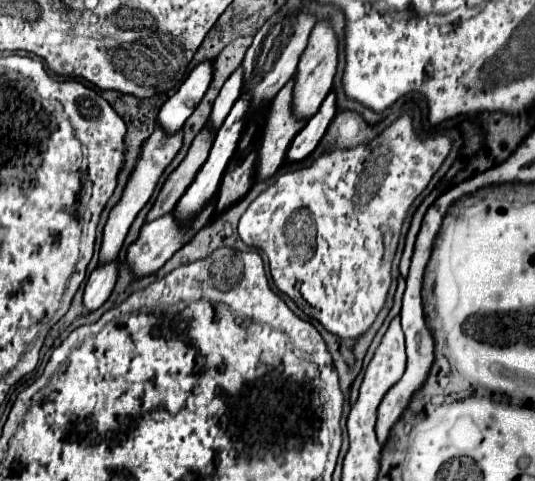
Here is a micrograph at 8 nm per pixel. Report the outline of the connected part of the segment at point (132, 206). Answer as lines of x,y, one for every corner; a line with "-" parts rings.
156,129
156,131
144,141
144,145
140,147
140,155
138,155
138,159
136,159
136,165
134,165
134,169
132,169
132,173
130,173
130,177
128,177
128,183
126,183
126,187
124,187
124,191
122,191
122,197
120,197
120,201
112,207
112,211
110,211
110,215
108,215
108,221
106,221
106,225
104,225
104,237
102,237
102,247
100,247
100,261
98,261
98,265
104,265
104,261
112,261
112,259
118,257
118,251
120,251
120,247
122,247
122,243
124,243
124,237
126,237
126,233
128,233
134,217
136,217
138,211
148,203
148,199
150,199
150,195
152,195
152,191
154,191
154,187
156,187
162,171
164,171
166,165
174,159
174,155
178,153
180,145
182,145
182,131
178,131
178,133
172,135
172,137
168,137
168,135
164,135
160,129

